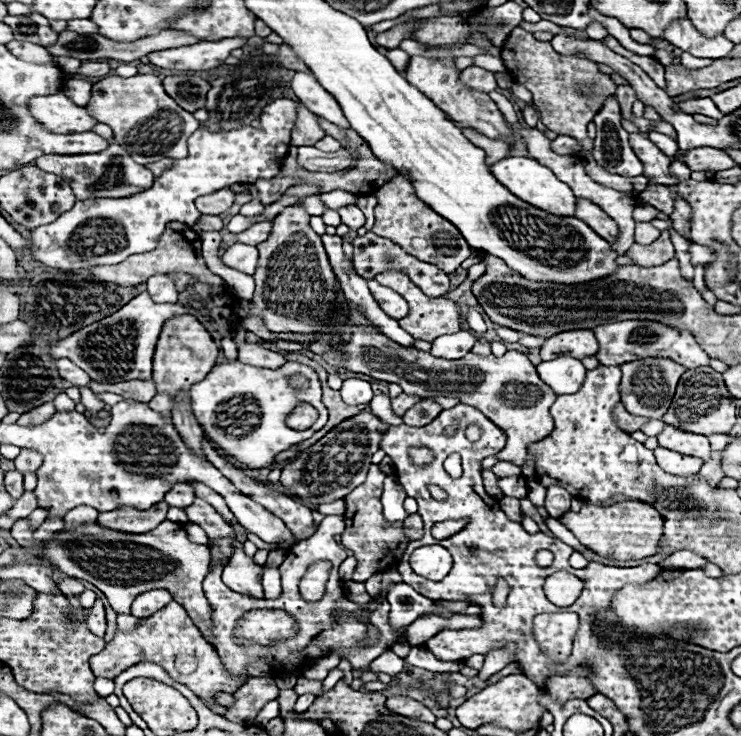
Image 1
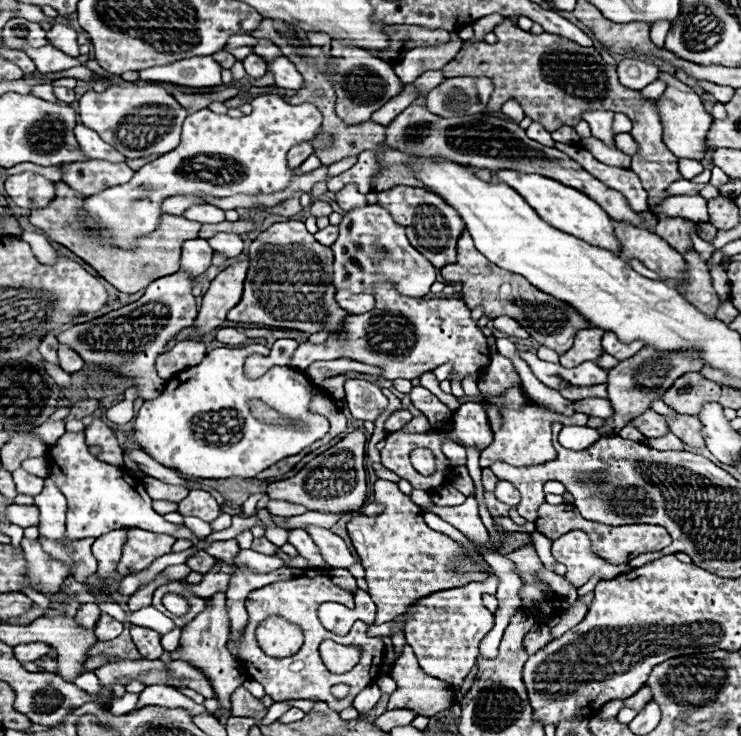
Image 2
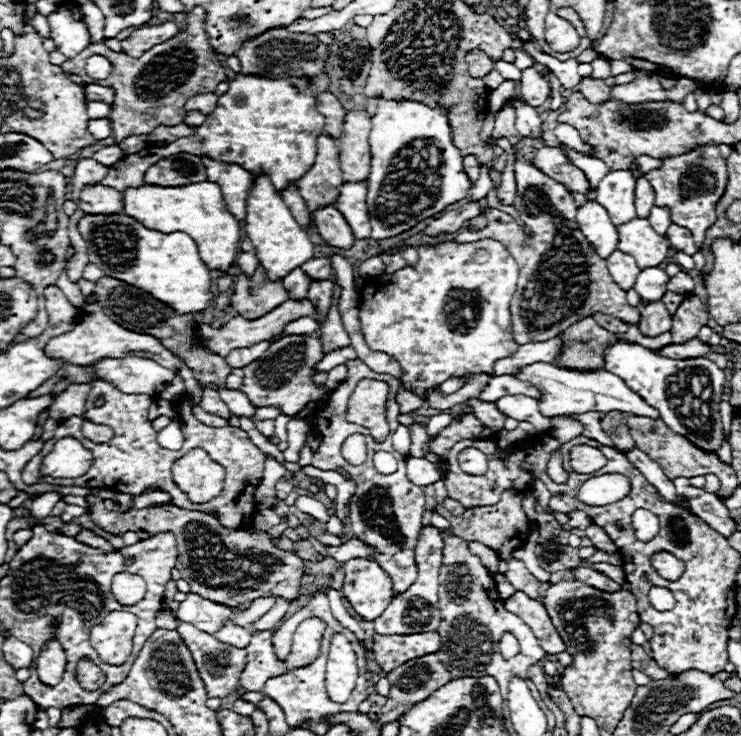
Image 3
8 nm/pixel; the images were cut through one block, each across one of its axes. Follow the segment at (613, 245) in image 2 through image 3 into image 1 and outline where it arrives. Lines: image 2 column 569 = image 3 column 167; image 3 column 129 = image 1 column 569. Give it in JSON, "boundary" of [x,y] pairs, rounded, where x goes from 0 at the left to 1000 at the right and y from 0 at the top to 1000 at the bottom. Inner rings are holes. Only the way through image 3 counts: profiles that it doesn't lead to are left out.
{"boundary":[[[688,212],[688,215],[677,215],[669,223],[661,226],[661,234],[669,239],[669,245],[683,253],[694,266],[710,272],[713,277],[721,277],[723,283],[731,283],[742,291],[750,293],[772,293],[775,283],[777,283],[777,266],[772,264],[772,258],[756,247],[748,234],[737,226],[731,226],[726,217],[713,215],[713,212]]]}

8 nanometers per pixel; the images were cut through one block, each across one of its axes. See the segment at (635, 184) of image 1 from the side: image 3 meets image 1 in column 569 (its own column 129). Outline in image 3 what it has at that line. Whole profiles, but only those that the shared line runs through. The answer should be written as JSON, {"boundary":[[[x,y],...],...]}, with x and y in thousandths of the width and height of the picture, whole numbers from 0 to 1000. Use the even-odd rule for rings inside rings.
{"boundary":[[[259,11],[254,16],[254,33],[251,41],[243,41],[235,52],[211,60],[202,65],[194,76],[189,79],[175,79],[167,71],[154,71],[138,57],[121,60],[103,82],[89,82],[84,87],[86,98],[105,101],[119,114],[135,114],[135,117],[151,117],[157,122],[157,133],[151,139],[151,152],[148,152],[148,166],[157,190],[167,190],[170,185],[184,185],[184,182],[202,182],[211,171],[238,171],[248,166],[251,149],[248,141],[275,125],[289,125],[294,111],[305,109],[302,90],[294,82],[294,73],[281,57],[275,30],[278,30],[278,14],[275,11]],[[124,73],[143,76],[151,84],[151,101],[143,109],[124,109],[113,90],[116,82]]]}

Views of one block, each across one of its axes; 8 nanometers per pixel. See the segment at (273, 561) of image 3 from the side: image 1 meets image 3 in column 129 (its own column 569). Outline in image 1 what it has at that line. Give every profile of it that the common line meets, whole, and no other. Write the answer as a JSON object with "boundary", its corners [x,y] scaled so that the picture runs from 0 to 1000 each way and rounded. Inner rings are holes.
{"boundary":[[[788,682],[783,696],[764,696],[756,709],[783,734],[783,739],[826,761],[861,761],[883,755],[896,712],[888,693],[866,682],[837,682],[831,688],[804,688]]]}

